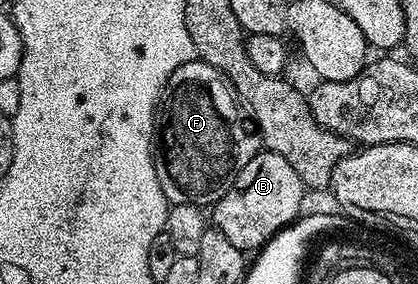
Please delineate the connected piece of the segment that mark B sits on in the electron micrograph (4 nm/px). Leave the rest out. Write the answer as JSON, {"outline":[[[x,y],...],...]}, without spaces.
{"outline":[[[263,149],[251,158],[241,173],[237,173],[231,187],[213,205],[215,212],[210,212],[209,219],[214,230],[225,233],[232,245],[237,245],[244,253],[251,253],[300,218],[304,210],[303,194],[305,188],[301,177],[297,177],[297,169],[293,169],[285,157]]]}

